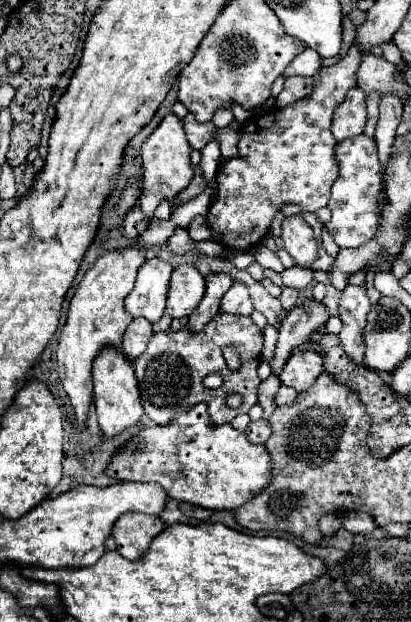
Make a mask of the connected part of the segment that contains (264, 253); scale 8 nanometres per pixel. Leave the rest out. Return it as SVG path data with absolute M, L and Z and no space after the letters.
M258 245L258 249L254 251L254 257L256 257L256 261L262 265L262 267L268 267L268 269L274 269L274 271L284 271L284 267L282 267L282 263L280 263L280 259L278 259L278 255L276 253L272 253L266 245Z

